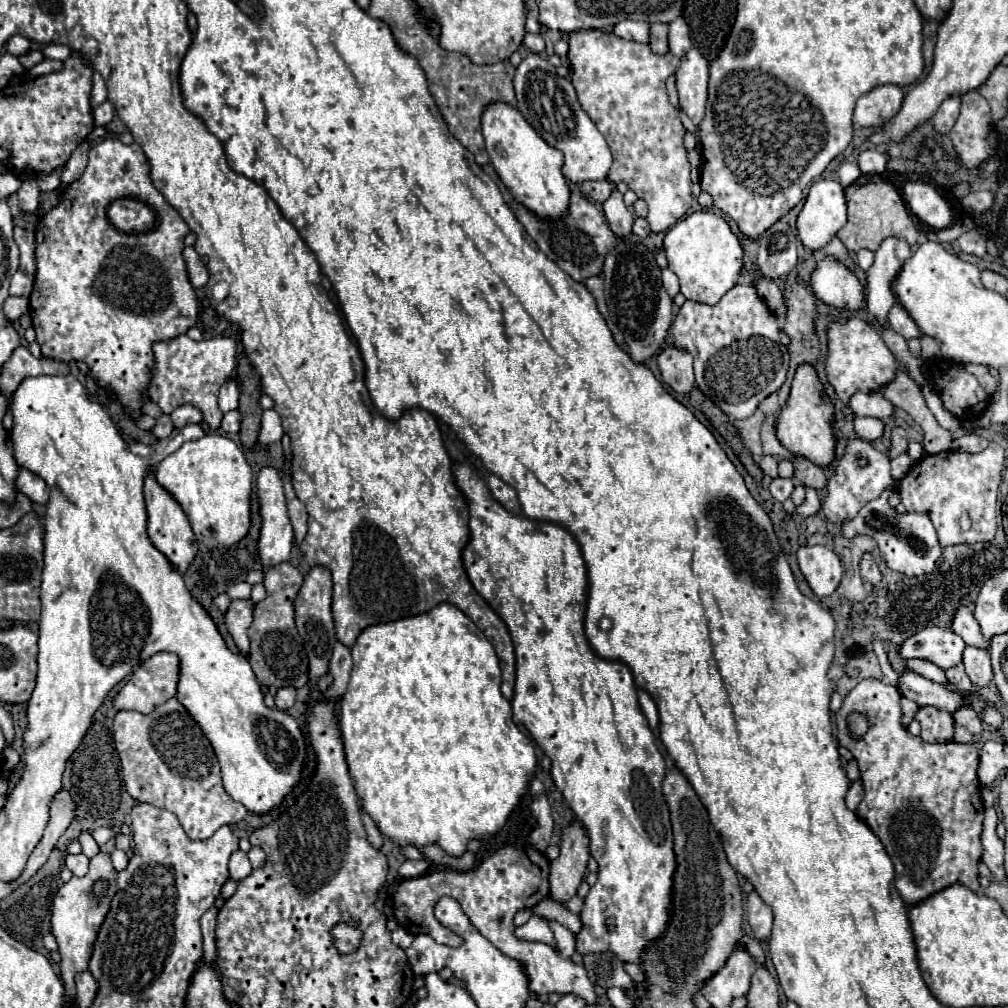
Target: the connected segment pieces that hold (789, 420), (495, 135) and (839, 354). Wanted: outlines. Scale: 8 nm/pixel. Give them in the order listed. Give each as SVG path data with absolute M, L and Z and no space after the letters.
M800 365L794 375L794 381L792 381L792 391L790 391L788 403L782 407L782 411L778 415L776 435L778 435L780 443L794 455L806 457L812 463L818 463L818 467L828 467L832 463L832 459L836 457L834 419L836 419L834 403L826 397L824 385L818 381L814 367Z
M508 103L488 105L482 117L482 133L486 139L486 151L498 177L522 207L526 207L542 221L554 221L568 213L570 187L562 175L564 155L558 149L550 147L528 125L528 121L516 107Z
M848 319L846 323L832 323L828 331L826 375L838 399L848 403L856 391L866 393L876 391L882 385L886 385L894 377L894 373L896 373L896 359L872 325L860 319Z

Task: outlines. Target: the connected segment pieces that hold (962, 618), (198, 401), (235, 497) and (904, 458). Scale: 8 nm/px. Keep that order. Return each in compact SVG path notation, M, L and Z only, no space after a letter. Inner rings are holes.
M960 607L954 617L952 617L952 627L950 627L956 635L960 635L964 639L966 645L976 645L976 647L988 647L988 641L982 637L980 633L980 625L972 615L970 607Z
M240 333L214 337L206 341L192 341L186 335L180 335L170 341L162 341L154 345L154 375L152 385L148 389L148 397L162 407L164 413L172 413L176 407L184 403L192 403L204 413L204 421L218 429L222 421L222 411L218 409L218 389L228 381L234 365L236 365L236 347L240 341Z
M208 433L202 439L184 443L156 467L156 479L184 507L196 539L208 549L232 547L246 537L250 529L252 469L230 437Z
M902 453L900 457L890 459L890 465L892 465L892 479L894 479L894 481L898 481L898 479L900 479L900 477L904 477L904 473L908 471L908 469L906 469L906 465L912 465L912 459L910 459L906 453Z

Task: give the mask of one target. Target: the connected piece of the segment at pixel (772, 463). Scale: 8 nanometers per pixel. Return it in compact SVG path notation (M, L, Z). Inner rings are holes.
M764 455L764 457L762 457L762 461L760 461L760 469L762 469L766 475L770 475L770 477L778 477L776 467L778 467L778 461L776 461L772 455Z

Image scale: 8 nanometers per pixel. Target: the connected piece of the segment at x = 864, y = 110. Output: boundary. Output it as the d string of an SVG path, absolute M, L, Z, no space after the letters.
M880 85L872 89L858 99L854 109L854 125L880 127L900 111L902 99L904 93L898 85Z

